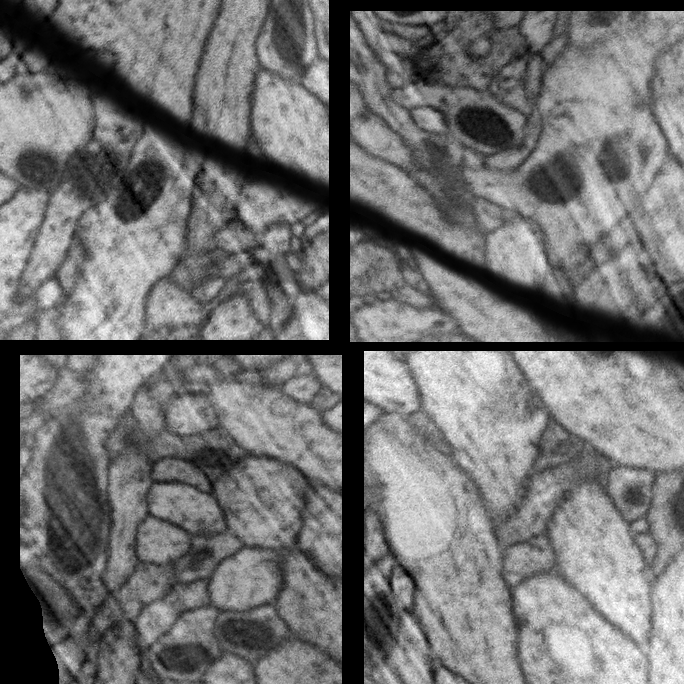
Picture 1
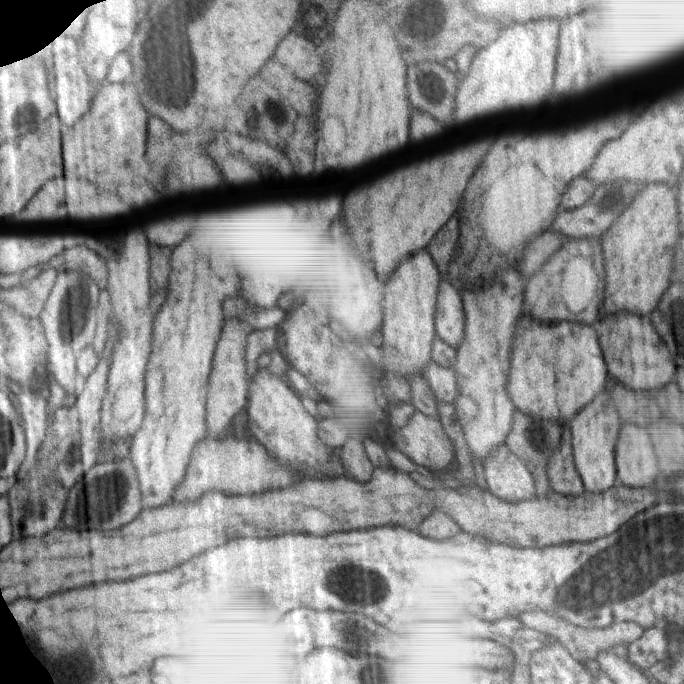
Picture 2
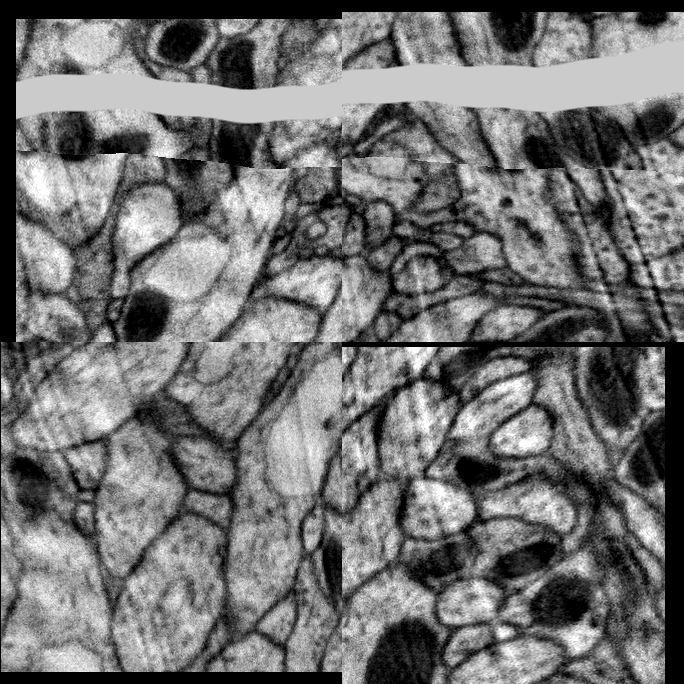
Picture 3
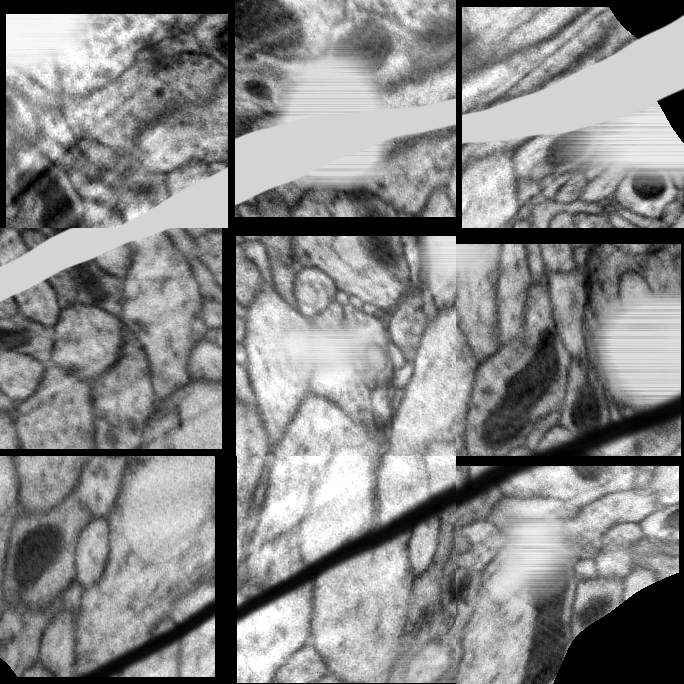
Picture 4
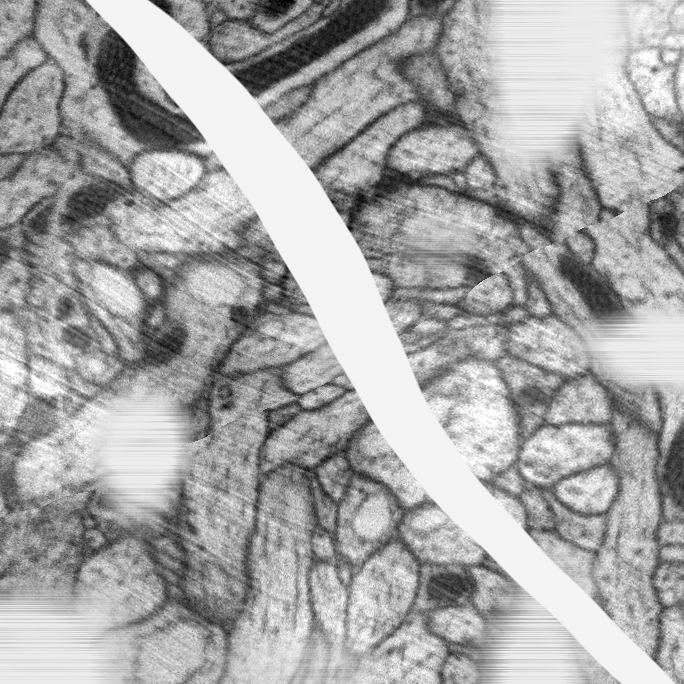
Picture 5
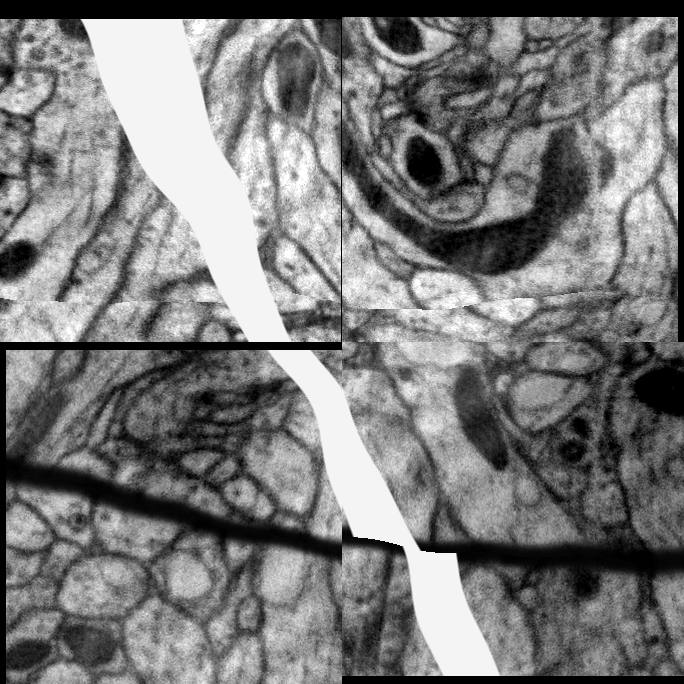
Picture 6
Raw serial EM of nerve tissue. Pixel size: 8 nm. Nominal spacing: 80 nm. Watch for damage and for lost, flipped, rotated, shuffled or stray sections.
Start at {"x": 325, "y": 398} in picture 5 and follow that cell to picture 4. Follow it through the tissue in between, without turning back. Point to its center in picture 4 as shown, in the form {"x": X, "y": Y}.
{"x": 209, "y": 362}

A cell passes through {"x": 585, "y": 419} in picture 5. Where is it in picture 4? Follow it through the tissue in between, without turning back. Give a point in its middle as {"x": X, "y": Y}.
{"x": 61, "y": 280}

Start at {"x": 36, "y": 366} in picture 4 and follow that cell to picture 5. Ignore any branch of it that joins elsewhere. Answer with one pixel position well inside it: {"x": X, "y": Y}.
{"x": 437, "y": 534}

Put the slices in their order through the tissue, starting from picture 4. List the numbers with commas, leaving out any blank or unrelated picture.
4, 3, 1, 2, 6, 5

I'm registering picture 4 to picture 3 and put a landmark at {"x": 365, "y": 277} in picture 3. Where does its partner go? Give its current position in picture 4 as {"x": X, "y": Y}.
{"x": 286, "y": 327}

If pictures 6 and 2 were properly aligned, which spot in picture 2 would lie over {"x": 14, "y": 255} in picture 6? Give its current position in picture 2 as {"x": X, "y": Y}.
{"x": 354, "y": 590}

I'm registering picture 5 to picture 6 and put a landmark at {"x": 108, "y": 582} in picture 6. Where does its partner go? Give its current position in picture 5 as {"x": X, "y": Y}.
{"x": 440, "y": 527}

